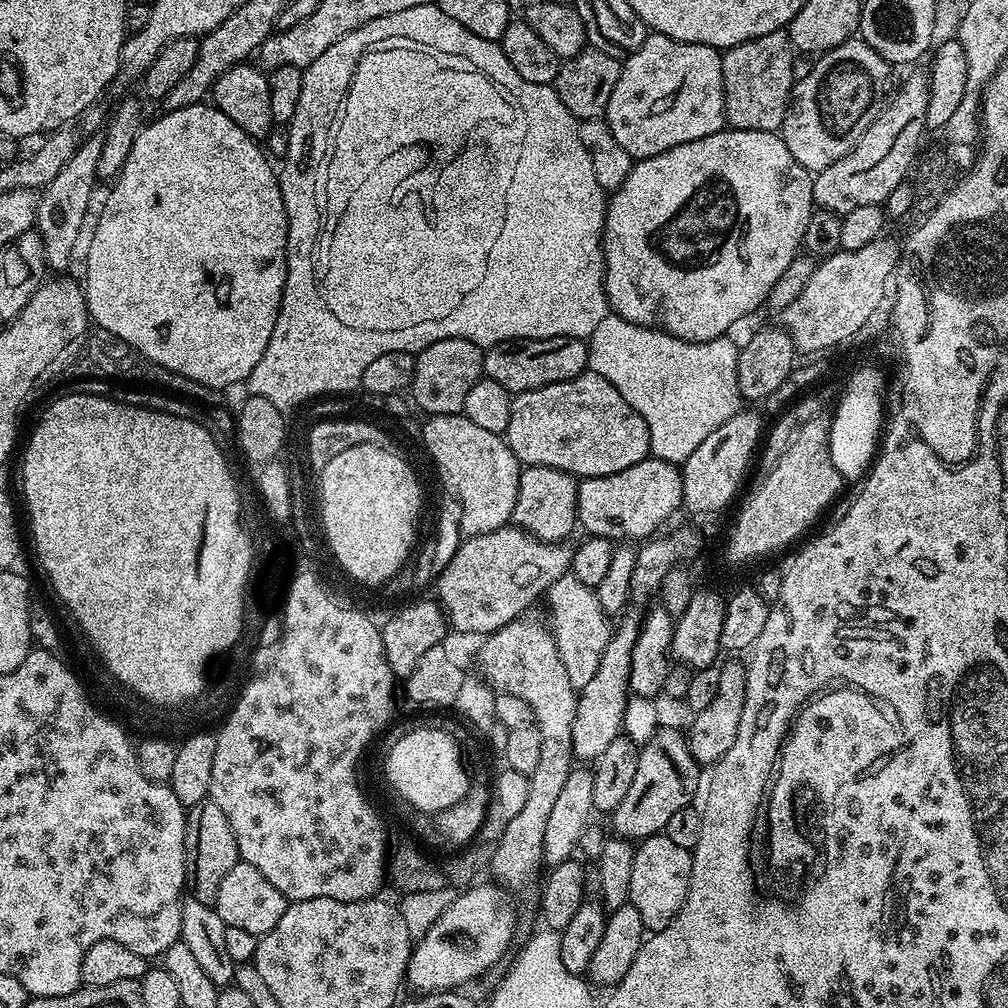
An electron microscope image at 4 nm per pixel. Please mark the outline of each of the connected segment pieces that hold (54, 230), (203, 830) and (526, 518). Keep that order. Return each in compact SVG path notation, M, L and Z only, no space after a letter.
M100 129L80 144L74 156L66 162L56 178L41 193L39 212L36 215L36 231L43 242L45 263L52 269L69 269L73 243L78 237L82 218L88 208L91 188L97 183L97 166L105 142L104 130Z
M209 798L187 809L184 875L191 899L200 904L215 905L218 886L222 886L222 878L230 874L230 870L239 860L240 851L236 845L234 830L230 830L230 822L226 822L226 814L222 814L222 806L218 806Z
M546 466L525 467L518 482L518 498L514 502L511 523L523 532L529 532L534 538L546 544L567 541L572 531L577 531L576 499L577 477L569 472L554 470Z

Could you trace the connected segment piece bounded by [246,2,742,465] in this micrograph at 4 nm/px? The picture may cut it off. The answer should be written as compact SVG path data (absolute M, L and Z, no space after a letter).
M426 2L422 6L410 6L410 10L398 10L398 14L386 14L382 18L374 18L363 24L358 30L346 34L346 38L334 42L334 46L330 46L330 50L326 50L326 54L314 58L314 62L304 69L302 95L298 97L294 118L286 126L286 131L288 133L288 152L282 158L284 169L279 169L278 179L288 219L288 273L286 274L278 318L274 322L274 334L270 334L266 354L262 354L258 366L254 366L254 370L250 370L246 381L248 396L266 398L266 402L274 402L274 406L278 406L280 412L288 414L291 413L291 408L296 408L299 404L314 399L315 396L324 396L327 392L348 392L351 388L359 389L360 379L366 366L370 366L370 362L374 362L374 358L382 358L382 354L390 354L391 352L419 354L426 346L430 346L434 342L442 342L446 338L466 338L477 344L481 350L487 350L496 344L511 340L574 338L587 343L588 368L602 378L606 378L606 382L610 382L610 386L614 386L614 390L618 390L618 394L622 394L622 398L626 398L626 402L644 419L650 430L651 455L657 460L665 460L675 465L688 460L690 454L694 454L694 450L698 450L698 446L702 446L702 442L706 442L706 434L718 430L718 426L722 426L722 422L726 422L735 412L741 411L742 397L738 386L740 353L738 344L728 340L732 338L721 338L710 342L690 342L665 332L659 332L656 328L647 328L646 326L638 326L634 322L626 322L626 318L610 314L608 295L604 289L604 219L608 213L608 200L605 189L600 188L598 178L594 178L594 170L590 166L590 154L586 154L586 146L582 146L580 121L576 119L574 114L570 114L570 110L566 110L566 106L562 106L562 98L558 98L552 84L526 82L526 78L522 78L522 74L518 74L518 70L514 70L514 66L510 66L510 58L506 58L503 47L497 41L478 38L478 34L466 30L466 26L462 26L462 22L454 22L454 18L450 18L450 14L442 14L442 10L434 2Z

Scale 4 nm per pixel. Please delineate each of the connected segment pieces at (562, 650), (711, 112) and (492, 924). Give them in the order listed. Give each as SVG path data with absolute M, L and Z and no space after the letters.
M571 574L558 578L558 582L548 588L547 600L548 612L552 615L550 631L556 640L562 666L566 666L572 687L579 690L590 682L590 678L594 678L594 670L598 670L598 662L602 662L602 654L612 638L613 625L608 613L598 602L595 588L578 582L578 578Z
M650 34L640 49L621 63L618 83L614 85L614 94L610 94L606 119L614 138L618 138L622 150L626 150L633 161L645 160L654 154L674 150L674 146L698 142L698 138L725 131L721 53L705 44L687 44L669 36Z
M480 883L465 887L461 891L464 893L461 896L459 893L453 899L452 905L437 918L434 926L430 926L430 930L415 941L412 957L408 960L407 987L417 988L415 991L420 994L460 990L463 989L463 984L470 983L475 976L482 975L487 968L503 958L504 951L511 944L512 935L516 932L516 912L503 896L505 893L495 883Z

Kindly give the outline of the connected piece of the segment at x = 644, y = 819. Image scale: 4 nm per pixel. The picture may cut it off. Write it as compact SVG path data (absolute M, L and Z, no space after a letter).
M659 727L647 743L641 745L637 753L639 760L633 784L626 797L611 813L610 820L615 830L613 833L621 839L641 840L659 835L671 815L689 807L693 801L700 766L689 752L685 735L681 731L679 733L664 727Z

